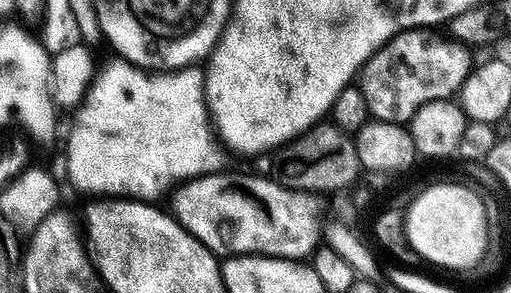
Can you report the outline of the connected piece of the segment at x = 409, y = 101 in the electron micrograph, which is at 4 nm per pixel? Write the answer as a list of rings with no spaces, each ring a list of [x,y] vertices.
[[[402,29],[364,62],[358,72],[358,86],[372,119],[404,125],[414,117],[414,113],[418,113],[418,109],[422,109],[422,105],[439,99],[452,99],[459,92],[464,78],[474,66],[474,60],[458,40],[447,39],[438,32],[436,29]]]

